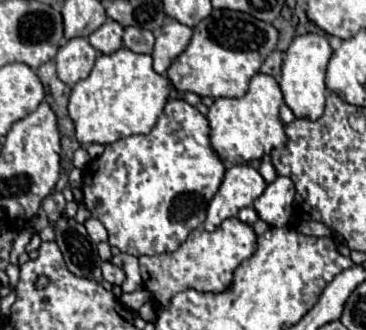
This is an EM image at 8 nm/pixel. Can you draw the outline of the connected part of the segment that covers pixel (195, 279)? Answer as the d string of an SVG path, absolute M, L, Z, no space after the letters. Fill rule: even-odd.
M232 217L232 219L226 219L216 231L208 233L206 229L198 227L194 229L188 239L180 245L180 249L176 249L174 253L162 253L162 255L152 255L152 257L140 257L140 273L142 273L142 285L144 289L148 289L154 297L154 301L160 305L160 307L168 307L170 305L170 299L180 293L180 291L186 291L186 289L194 289L194 291L200 291L200 293L222 293L222 291L228 291L232 287L232 279L234 279L234 269L244 261L244 259L250 259L256 251L256 233L250 225L242 223L240 219Z

